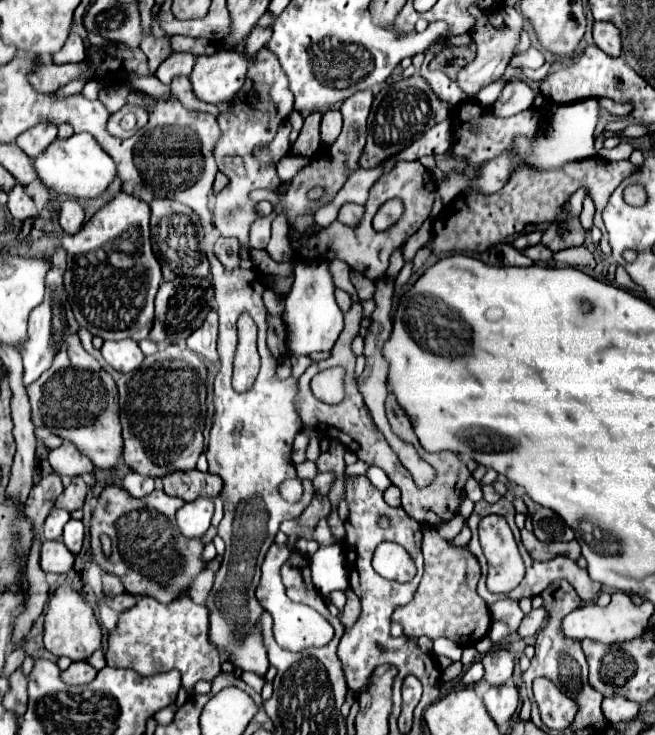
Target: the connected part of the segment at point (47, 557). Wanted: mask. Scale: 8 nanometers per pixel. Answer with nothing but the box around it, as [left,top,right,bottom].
[40,540,74,574]

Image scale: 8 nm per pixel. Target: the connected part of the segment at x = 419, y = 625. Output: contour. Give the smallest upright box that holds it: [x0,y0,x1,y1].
[392,532,492,646]

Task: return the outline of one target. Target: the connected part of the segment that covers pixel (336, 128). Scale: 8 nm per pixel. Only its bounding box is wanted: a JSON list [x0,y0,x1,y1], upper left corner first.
[322,110,342,144]

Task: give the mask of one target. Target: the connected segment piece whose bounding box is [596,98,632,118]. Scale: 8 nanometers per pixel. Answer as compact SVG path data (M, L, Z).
M596 98L598 102L600 102L600 106L604 108L604 110L608 110L612 116L616 116L616 118L624 118L624 116L628 116L630 114L630 106L628 104L618 104L618 102L612 102L612 100L608 100L608 98Z

